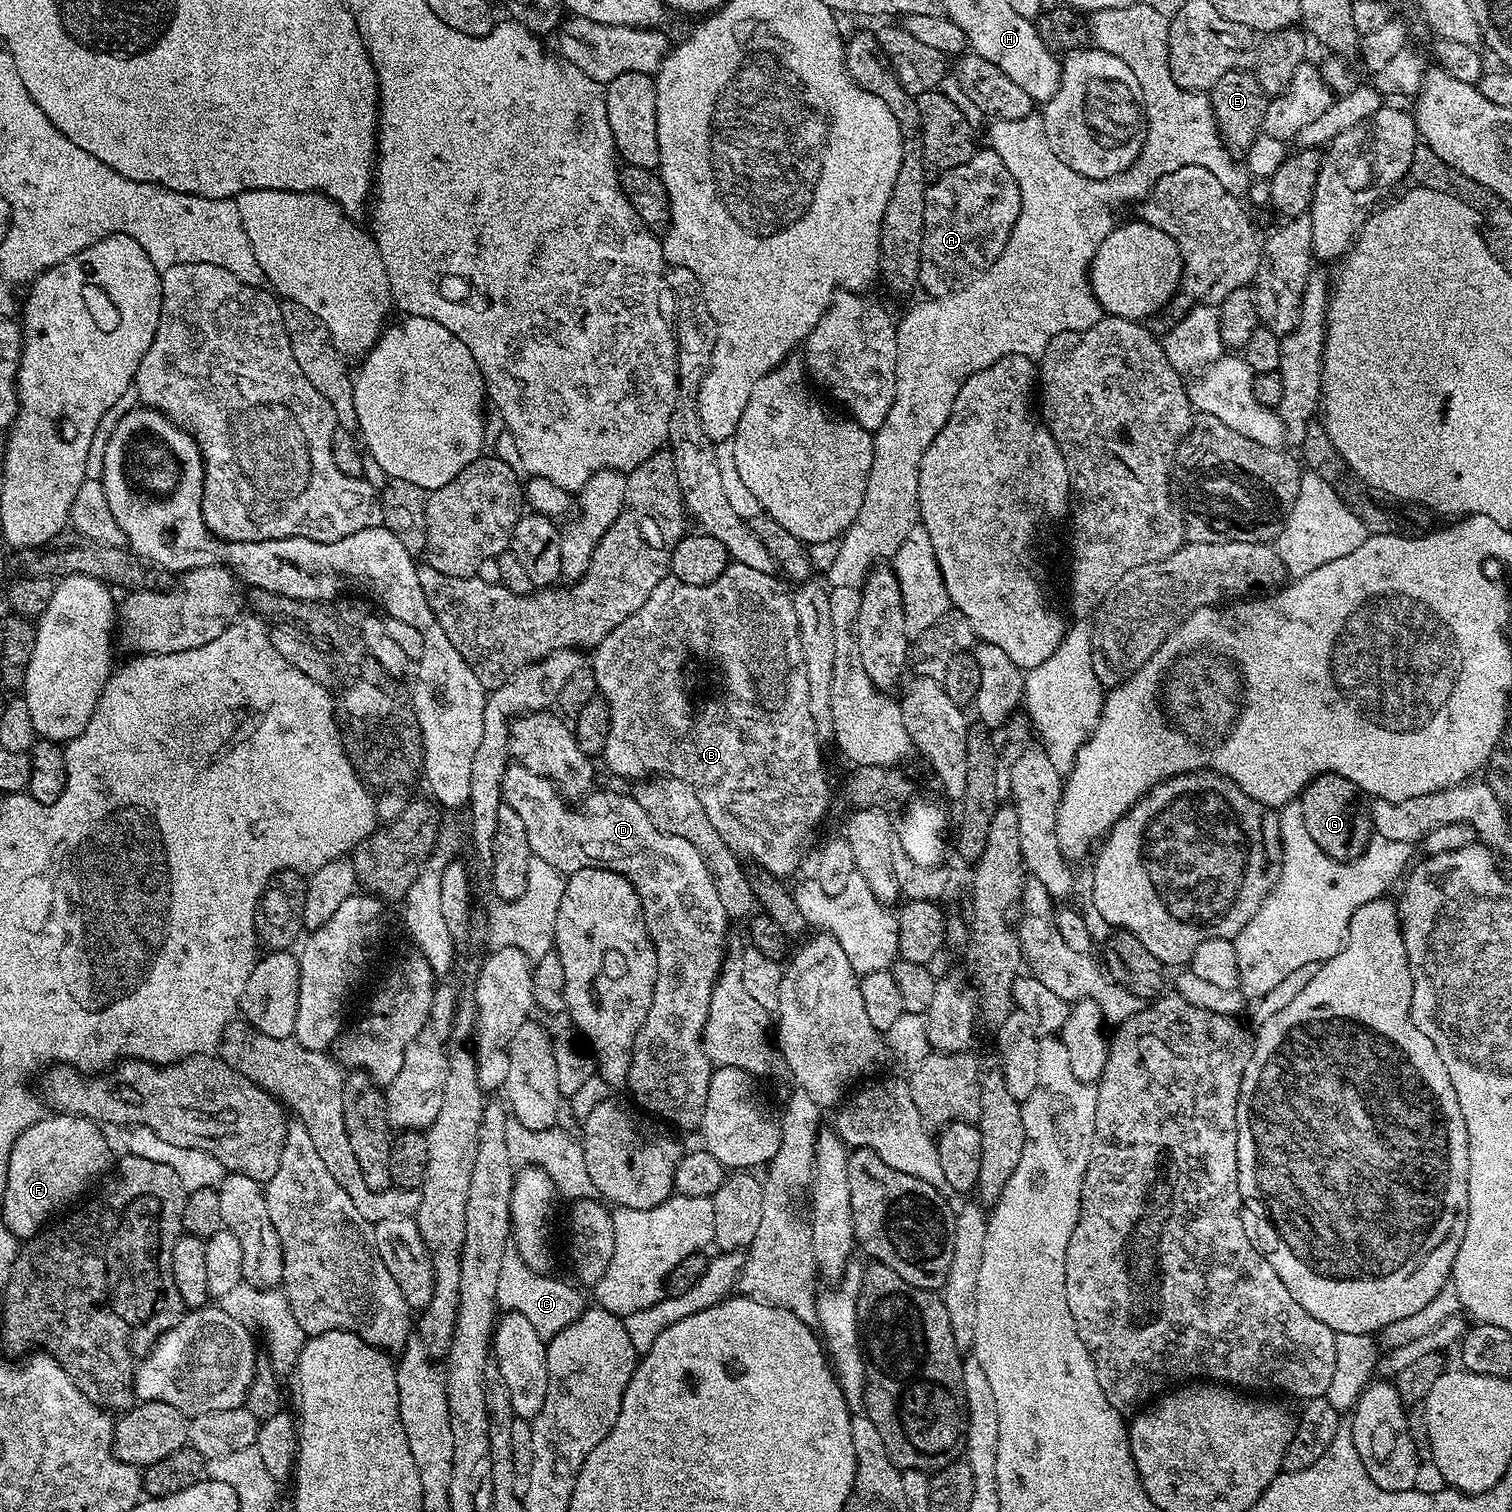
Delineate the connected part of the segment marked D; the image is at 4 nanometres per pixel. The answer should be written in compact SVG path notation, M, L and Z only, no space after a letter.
M515 762L509 763L500 783L503 803L510 805L518 818L522 818L522 826L526 826L526 838L533 856L542 858L542 862L550 862L550 866L561 874L571 874L579 868L605 868L622 874L630 886L634 886L646 930L658 958L658 978L654 982L654 998L650 1002L646 1022L636 1031L636 1039L632 1042L626 1088L632 1091L633 1098L641 1104L639 1107L645 1113L661 1116L680 1128L696 1130L704 1117L706 1094L714 1071L714 1065L704 1049L704 1026L710 1010L710 994L726 959L724 943L728 940L730 919L722 908L710 870L694 845L686 842L686 838L662 831L631 795L595 792L587 797L589 800L585 802L584 809L575 812L564 805L565 797L556 785Z

